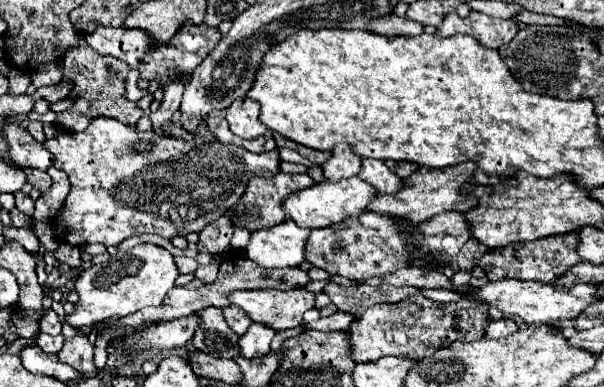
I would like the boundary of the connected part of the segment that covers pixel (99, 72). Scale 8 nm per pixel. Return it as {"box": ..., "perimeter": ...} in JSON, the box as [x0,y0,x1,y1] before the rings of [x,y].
{"box":[57,36,143,132],"perimeter":[[[81,36],[79,46],[71,48],[65,56],[63,56],[63,72],[65,72],[65,80],[73,80],[75,84],[75,92],[77,94],[77,102],[67,110],[61,112],[57,118],[57,124],[63,126],[65,130],[73,130],[79,132],[83,128],[87,128],[89,120],[95,116],[109,116],[109,118],[117,118],[123,124],[135,126],[139,122],[139,118],[143,116],[143,112],[135,106],[135,102],[127,102],[123,98],[123,84],[127,78],[127,64],[123,64],[117,58],[109,58],[109,56],[101,56],[97,54],[85,40],[85,36]]]}

